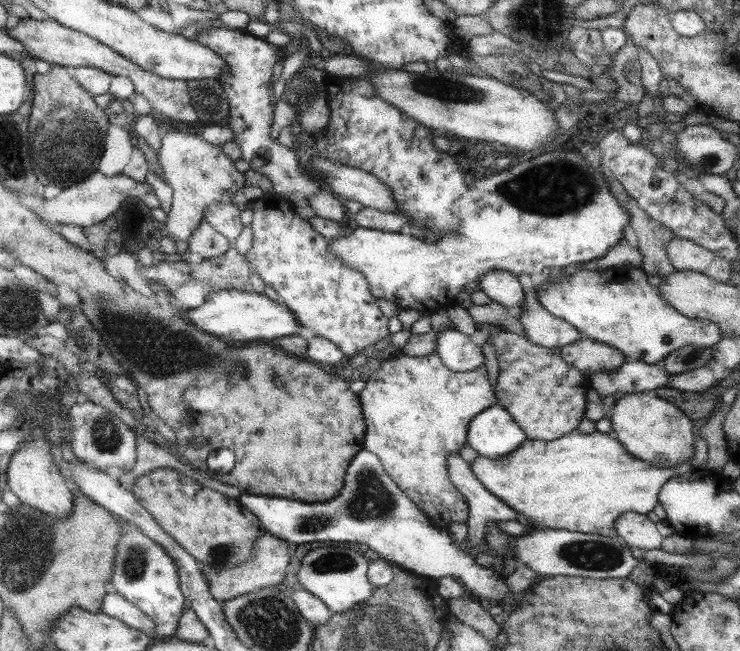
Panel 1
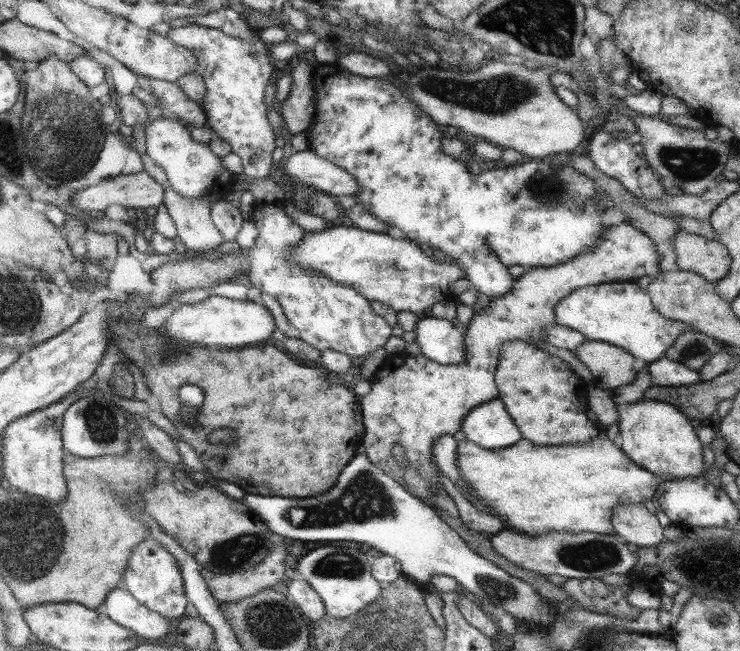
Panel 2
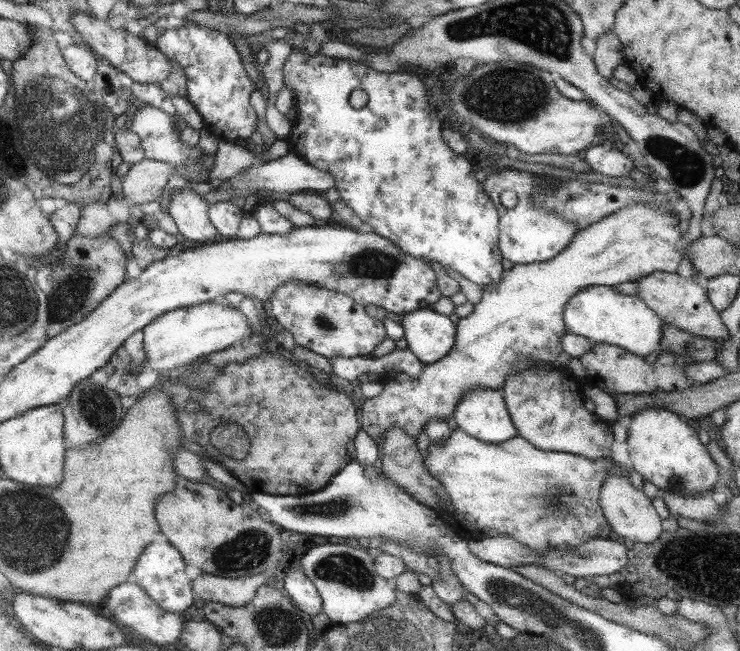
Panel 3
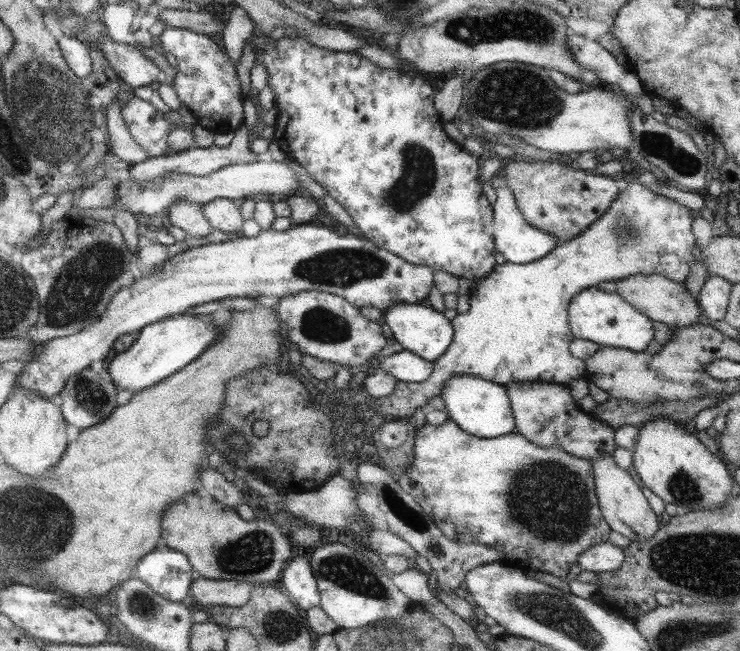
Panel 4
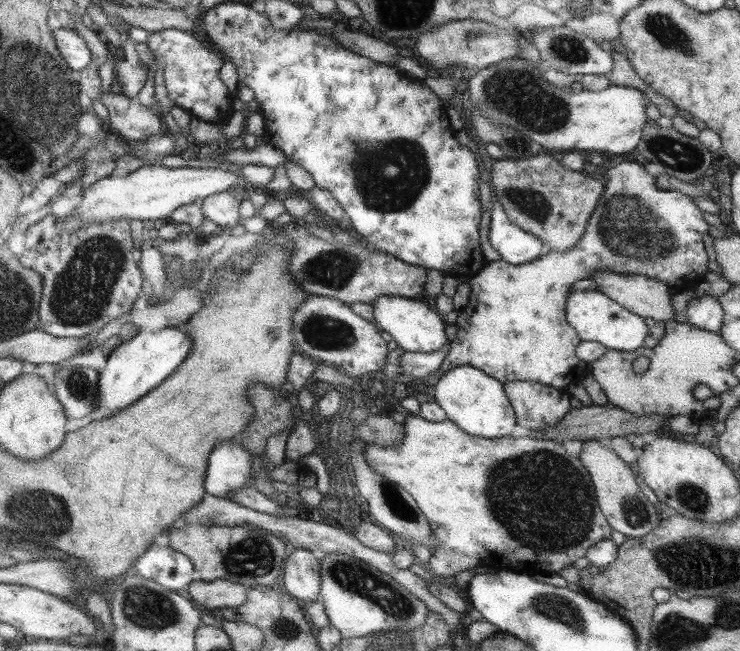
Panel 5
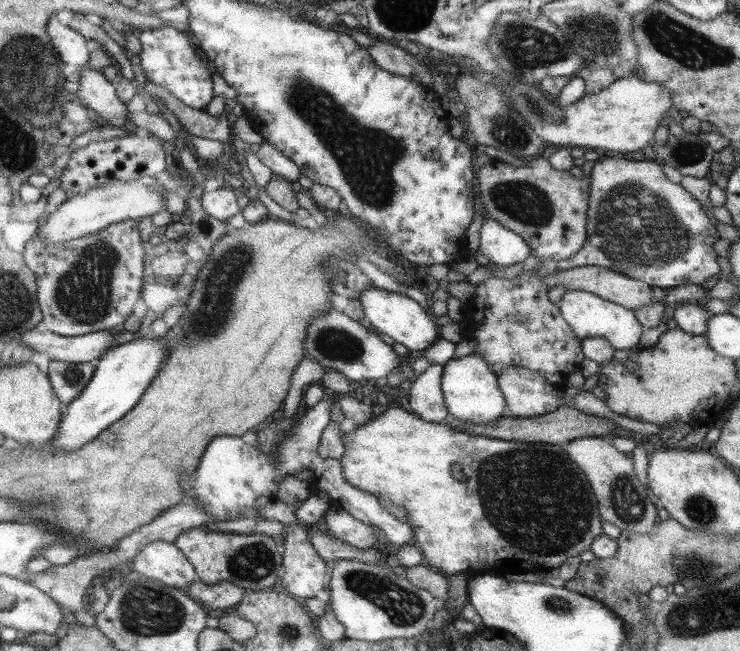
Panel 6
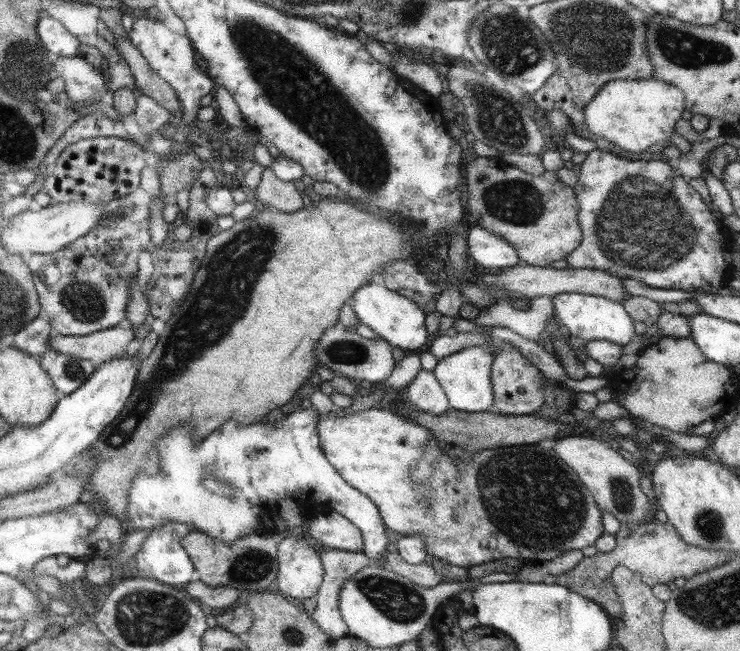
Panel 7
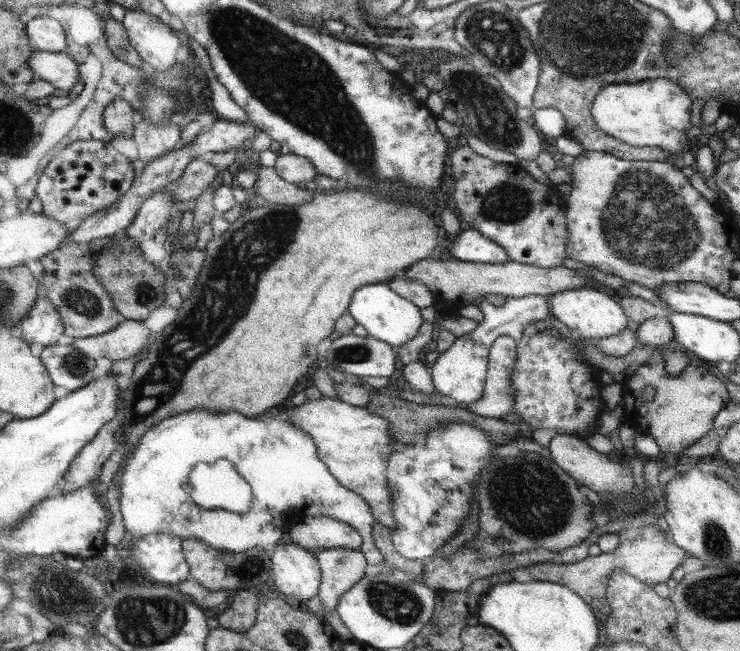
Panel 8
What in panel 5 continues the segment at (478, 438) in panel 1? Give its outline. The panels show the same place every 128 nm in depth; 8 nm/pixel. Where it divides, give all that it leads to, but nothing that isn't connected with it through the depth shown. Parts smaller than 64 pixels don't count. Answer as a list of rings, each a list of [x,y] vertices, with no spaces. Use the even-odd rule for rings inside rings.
[[[461,365],[444,372],[433,387],[434,401],[446,414],[446,419],[467,434],[481,438],[507,436],[514,427],[514,409],[502,383],[477,367]]]

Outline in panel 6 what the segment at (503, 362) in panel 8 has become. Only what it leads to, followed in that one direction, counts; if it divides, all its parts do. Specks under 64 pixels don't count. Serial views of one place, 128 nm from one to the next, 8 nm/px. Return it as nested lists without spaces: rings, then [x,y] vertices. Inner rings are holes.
[[[506,366],[497,374],[497,385],[506,401],[507,418],[536,417],[561,405],[554,385],[537,371]]]

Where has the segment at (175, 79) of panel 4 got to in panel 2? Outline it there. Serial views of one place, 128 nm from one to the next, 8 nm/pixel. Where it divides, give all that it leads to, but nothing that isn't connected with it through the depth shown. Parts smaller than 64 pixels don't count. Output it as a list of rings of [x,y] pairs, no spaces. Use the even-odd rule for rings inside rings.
[[[190,25],[172,28],[164,35],[175,46],[190,50],[196,58],[194,72],[204,82],[202,110],[206,115],[206,124],[225,140],[231,151],[239,156],[245,179],[252,181],[269,176],[271,168],[271,150],[273,150],[273,132],[265,118],[263,106],[263,88],[267,78],[272,76],[271,64],[260,40],[244,42],[231,35],[223,34],[219,29],[207,26]]]

